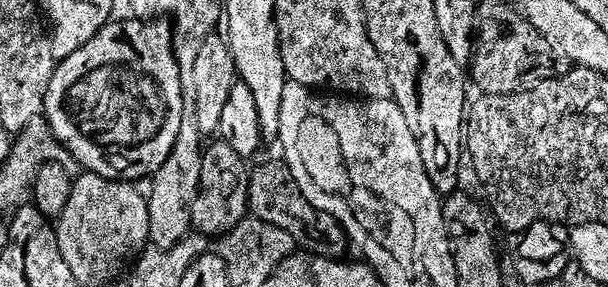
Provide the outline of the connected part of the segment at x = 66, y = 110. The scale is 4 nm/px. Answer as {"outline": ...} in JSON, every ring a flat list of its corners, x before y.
{"outline":[[130,18,105,24,79,50,56,61,47,86,45,116,67,135,85,139,77,144,80,167,108,180,137,182,140,176,156,172,168,161,165,159,172,154,173,143,181,132,181,72,173,57,169,28,145,23,149,22]]}

